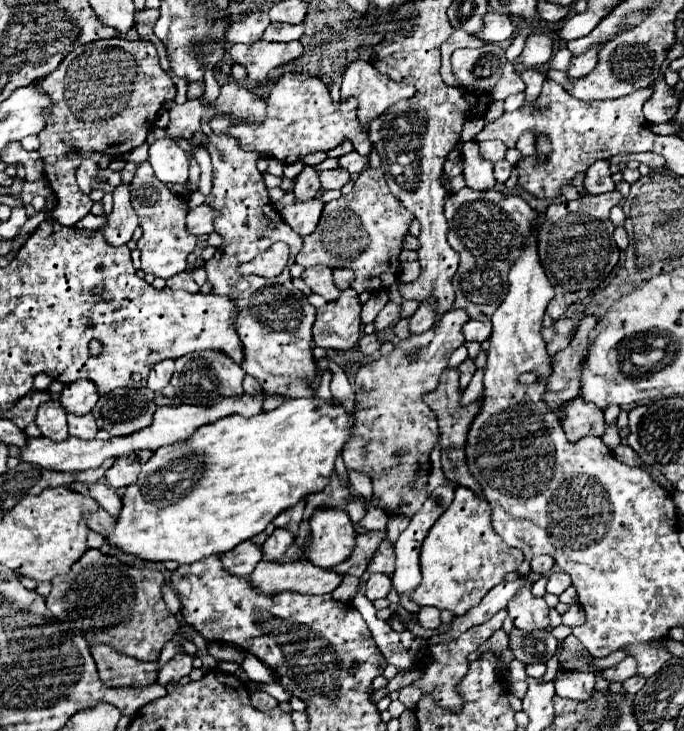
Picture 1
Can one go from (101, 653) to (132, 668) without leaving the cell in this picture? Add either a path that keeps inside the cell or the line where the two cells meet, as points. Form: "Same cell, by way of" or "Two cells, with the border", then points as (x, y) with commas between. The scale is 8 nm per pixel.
Same cell, by way of (117, 666)

